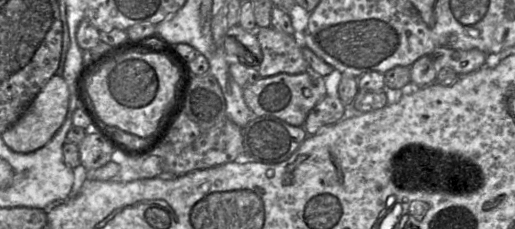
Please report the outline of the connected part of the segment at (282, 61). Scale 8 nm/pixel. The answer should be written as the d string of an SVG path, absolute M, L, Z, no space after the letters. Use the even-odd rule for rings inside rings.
M258 28L256 37L262 51L262 61L258 67L261 77L279 73L296 74L309 70L301 48L300 40L274 28Z

